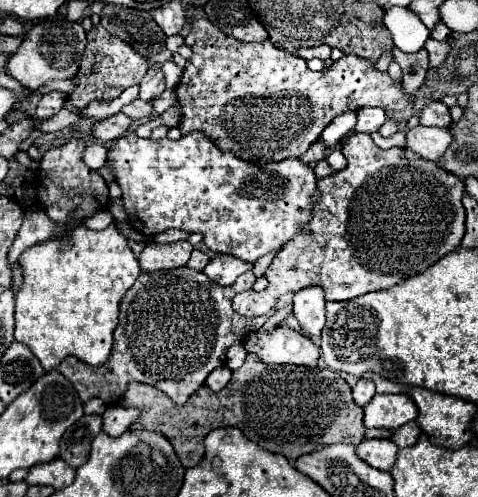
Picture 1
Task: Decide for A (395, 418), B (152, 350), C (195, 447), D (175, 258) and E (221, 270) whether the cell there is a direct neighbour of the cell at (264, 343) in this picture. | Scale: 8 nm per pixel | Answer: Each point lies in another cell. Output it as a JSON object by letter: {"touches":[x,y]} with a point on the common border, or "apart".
{"A":"apart","B":{"touches":[248,333]},"C":{"touches":[280,363]},"D":"apart","E":"apart"}

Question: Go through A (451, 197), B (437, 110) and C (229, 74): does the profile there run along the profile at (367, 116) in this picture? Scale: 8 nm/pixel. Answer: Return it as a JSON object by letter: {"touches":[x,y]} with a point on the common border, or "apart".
{"A":{"touches":[357,132]},"B":"apart","C":{"touches":[375,107]}}

